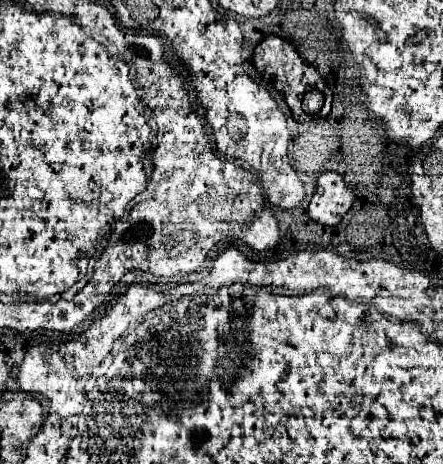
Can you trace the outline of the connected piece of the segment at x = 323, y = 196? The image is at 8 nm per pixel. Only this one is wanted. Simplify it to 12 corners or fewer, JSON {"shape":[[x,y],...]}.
{"shape":[[340,174],[316,180],[308,214],[336,226],[350,210],[354,192]]}

